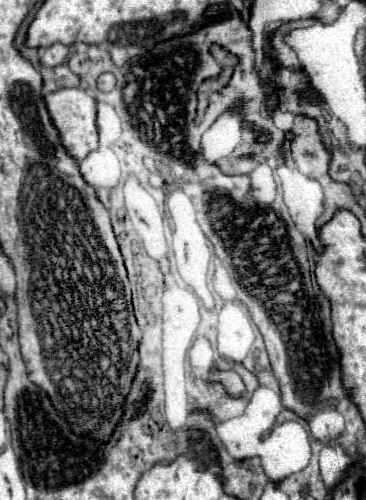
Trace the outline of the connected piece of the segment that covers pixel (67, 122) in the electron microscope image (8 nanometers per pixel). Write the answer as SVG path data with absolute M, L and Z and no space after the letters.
M81 87L57 89L57 91L45 95L45 103L47 103L47 109L51 113L51 119L53 119L55 127L59 129L63 147L67 149L67 153L71 157L75 157L77 161L81 161L93 149L97 149L97 143L99 143L99 133L97 133L97 123L95 123L97 101L95 101L95 97L89 91L85 91Z

